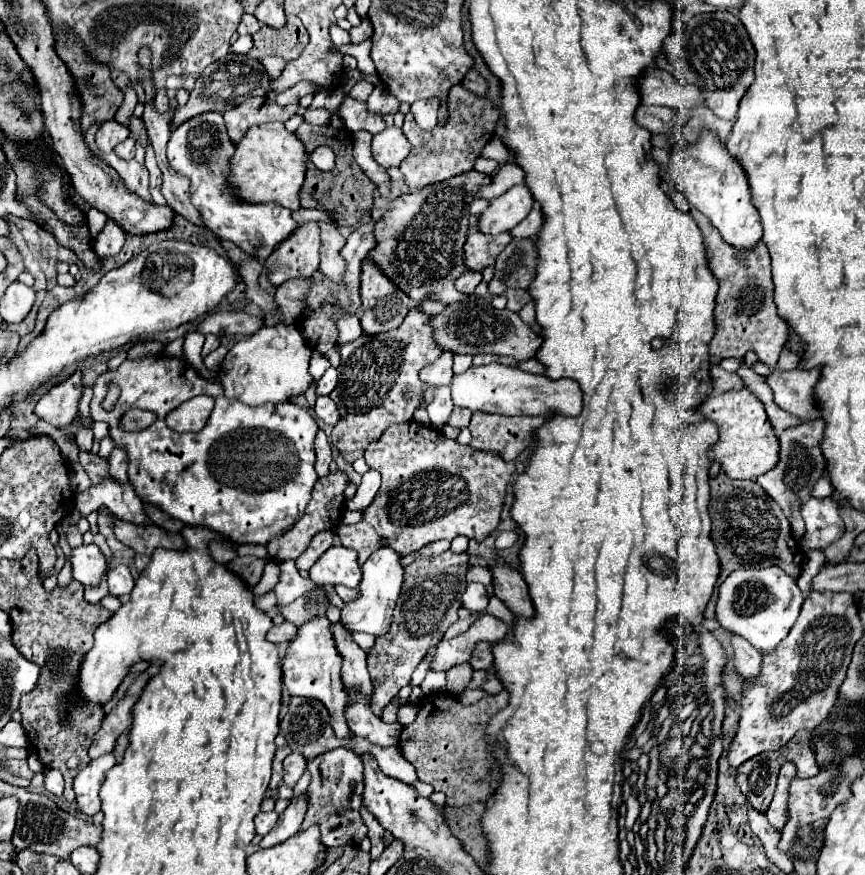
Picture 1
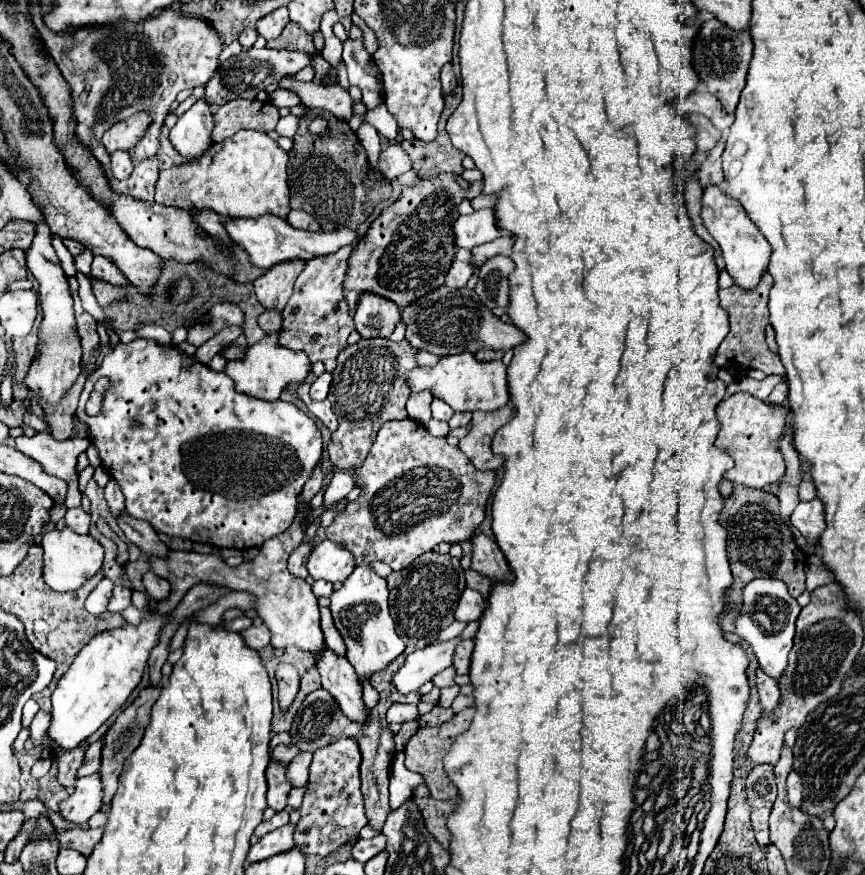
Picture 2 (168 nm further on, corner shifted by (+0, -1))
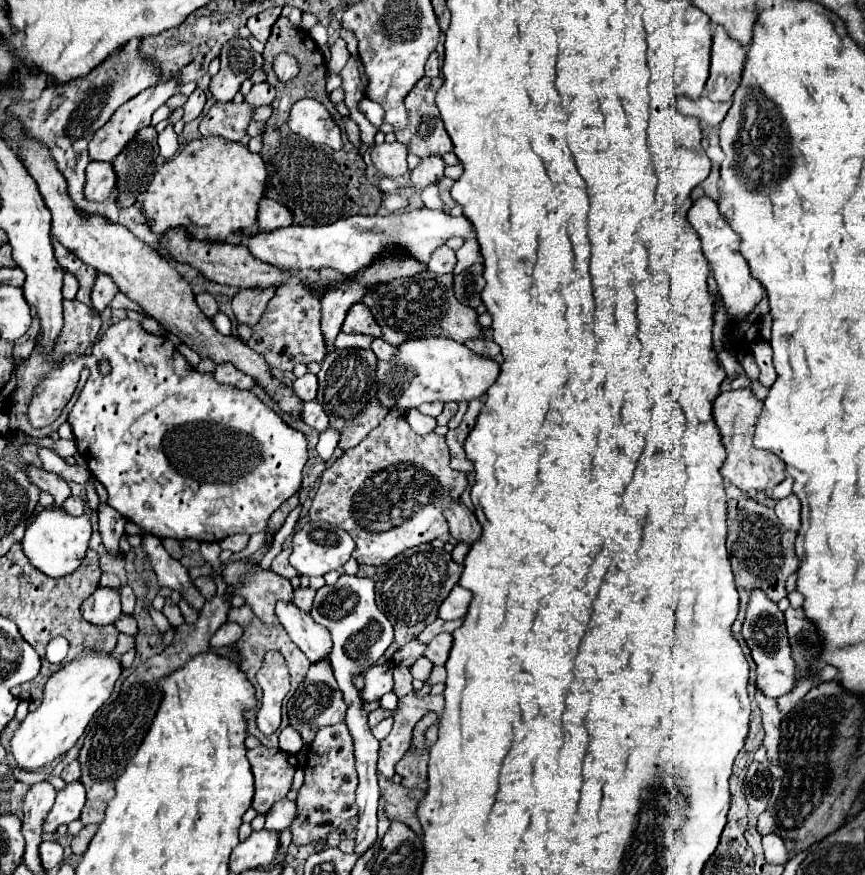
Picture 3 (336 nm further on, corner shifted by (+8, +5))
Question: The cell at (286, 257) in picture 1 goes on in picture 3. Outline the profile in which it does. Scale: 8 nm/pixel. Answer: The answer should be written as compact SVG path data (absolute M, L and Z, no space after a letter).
M238 290L238 294L232 300L232 310L238 322L254 326L258 318L262 318L270 298L274 296L272 290Z

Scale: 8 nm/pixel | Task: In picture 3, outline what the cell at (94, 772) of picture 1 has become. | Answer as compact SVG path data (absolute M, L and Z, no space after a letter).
M80 780L66 784L66 788L56 794L56 802L48 812L48 818L44 822L44 834L52 834L60 824L70 824L78 820L84 806L84 798L86 790Z

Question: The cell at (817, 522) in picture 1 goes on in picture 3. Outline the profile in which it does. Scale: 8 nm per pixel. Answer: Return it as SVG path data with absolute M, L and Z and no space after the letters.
M790 494L788 498L782 498L776 504L776 516L780 518L780 522L786 526L786 530L800 530L800 514L802 514L802 504L798 502L796 494Z

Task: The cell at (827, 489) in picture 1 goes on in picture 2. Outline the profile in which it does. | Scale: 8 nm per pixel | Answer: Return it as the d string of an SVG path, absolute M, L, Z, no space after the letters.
M804 478L802 484L798 486L798 496L800 496L800 502L808 502L808 500L814 500L814 498L816 498L814 484L810 484L808 478Z

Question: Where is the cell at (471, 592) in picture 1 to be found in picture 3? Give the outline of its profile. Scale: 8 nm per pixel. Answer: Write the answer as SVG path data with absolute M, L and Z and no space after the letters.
M460 584L454 586L452 594L442 602L438 616L442 620L456 620L456 618L464 618L466 610L470 606L470 590L462 588Z

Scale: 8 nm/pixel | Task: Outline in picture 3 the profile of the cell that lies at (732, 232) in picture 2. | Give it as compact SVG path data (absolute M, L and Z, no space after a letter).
M702 196L692 204L692 208L688 212L688 220L694 226L694 230L698 232L700 240L702 240L702 252L704 252L706 260L710 262L710 266L714 270L714 278L718 282L722 302L728 308L730 320L746 316L760 302L760 298L764 296L764 290L762 290L762 284L756 278L752 278L752 274L750 274L750 266L748 266L746 258L740 252L738 234L730 228L726 218L722 218L716 200L712 200L708 196Z

